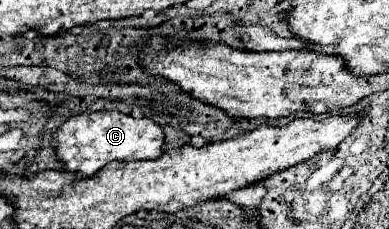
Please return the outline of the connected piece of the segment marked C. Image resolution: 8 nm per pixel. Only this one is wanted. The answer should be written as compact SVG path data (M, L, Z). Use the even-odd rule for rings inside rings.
M82 112L68 118L52 136L52 148L66 172L76 174L80 180L94 176L108 162L120 160L152 160L162 156L164 132L150 118L132 118L120 112Z

